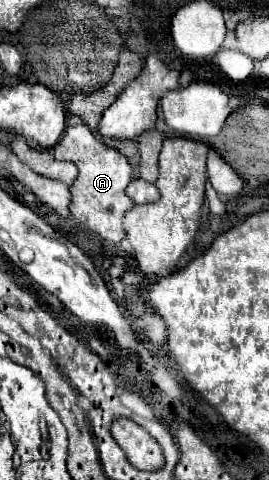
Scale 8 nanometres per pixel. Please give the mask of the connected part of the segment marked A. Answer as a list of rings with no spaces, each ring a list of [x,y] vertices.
[[[86,124],[66,128],[60,142],[52,148],[52,154],[56,160],[68,160],[78,166],[78,178],[70,186],[72,216],[104,240],[114,244],[122,242],[126,236],[122,228],[122,216],[134,206],[134,202],[124,192],[128,182],[132,180],[132,166],[128,164],[128,160],[118,150],[98,142]]]

